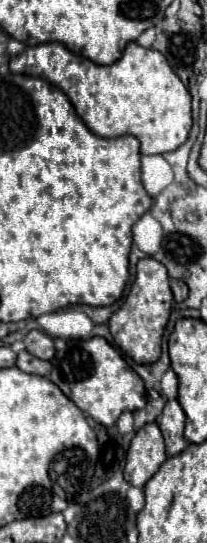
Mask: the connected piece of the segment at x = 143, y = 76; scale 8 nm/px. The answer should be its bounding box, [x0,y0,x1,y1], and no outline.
[23,42,191,154]

